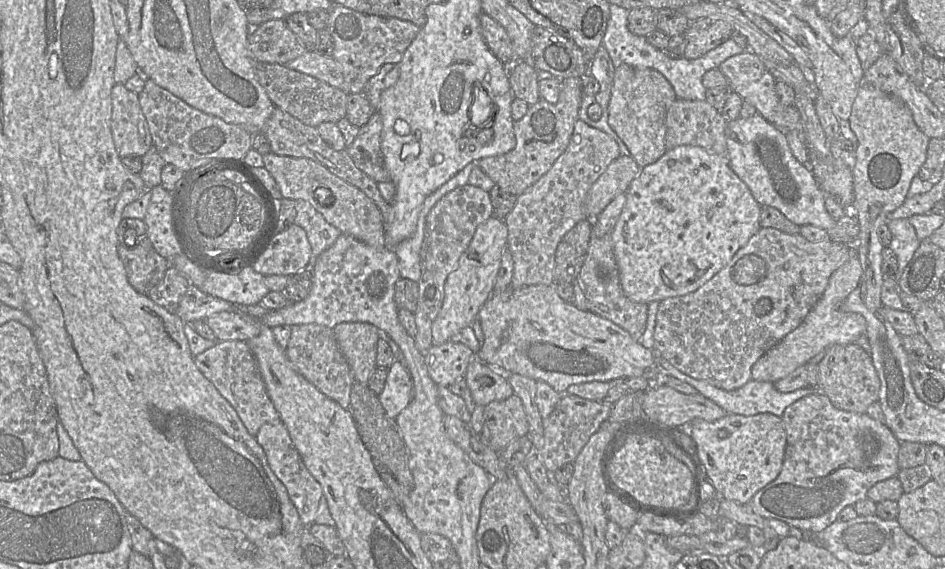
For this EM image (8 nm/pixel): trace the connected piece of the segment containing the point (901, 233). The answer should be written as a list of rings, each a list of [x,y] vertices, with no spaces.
[[[907,218],[890,220],[887,224],[892,233],[892,241],[889,247],[896,254],[898,260],[898,270],[894,278],[899,281],[921,240],[917,237],[915,228]]]

